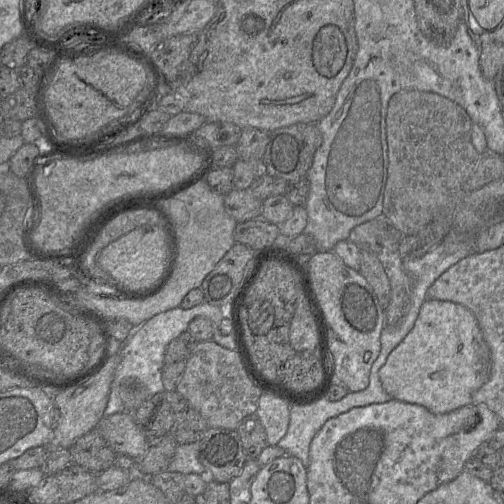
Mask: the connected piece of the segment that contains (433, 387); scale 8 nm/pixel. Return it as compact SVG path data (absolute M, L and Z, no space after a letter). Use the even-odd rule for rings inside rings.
M426 299L412 330L391 351L380 368L379 378L392 399L419 404L433 413L443 414L471 404L473 394L488 381L491 368L490 351L474 314L461 304Z

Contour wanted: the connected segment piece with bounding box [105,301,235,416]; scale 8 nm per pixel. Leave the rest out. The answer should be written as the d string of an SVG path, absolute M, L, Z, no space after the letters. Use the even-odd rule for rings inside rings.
M205 301L190 309L183 309L179 306L161 312L144 322L138 328L135 328L131 336L122 345L121 363L114 375L109 400L105 409L105 416L125 411L124 404L120 398L120 390L124 382L138 382L142 384L147 389L149 397L165 392L162 381L162 370L166 348L173 339L178 338L184 331L188 330L189 323L194 318L204 317L209 319L213 323L212 340L224 348L235 350L233 333L223 335L218 330L220 322L225 317L232 319L233 306L234 301L230 301L228 308L214 306Z

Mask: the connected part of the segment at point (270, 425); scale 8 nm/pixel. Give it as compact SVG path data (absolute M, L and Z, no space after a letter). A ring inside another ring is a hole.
M261 393L255 414L265 430L267 444L276 446L288 430L290 404L272 394Z

